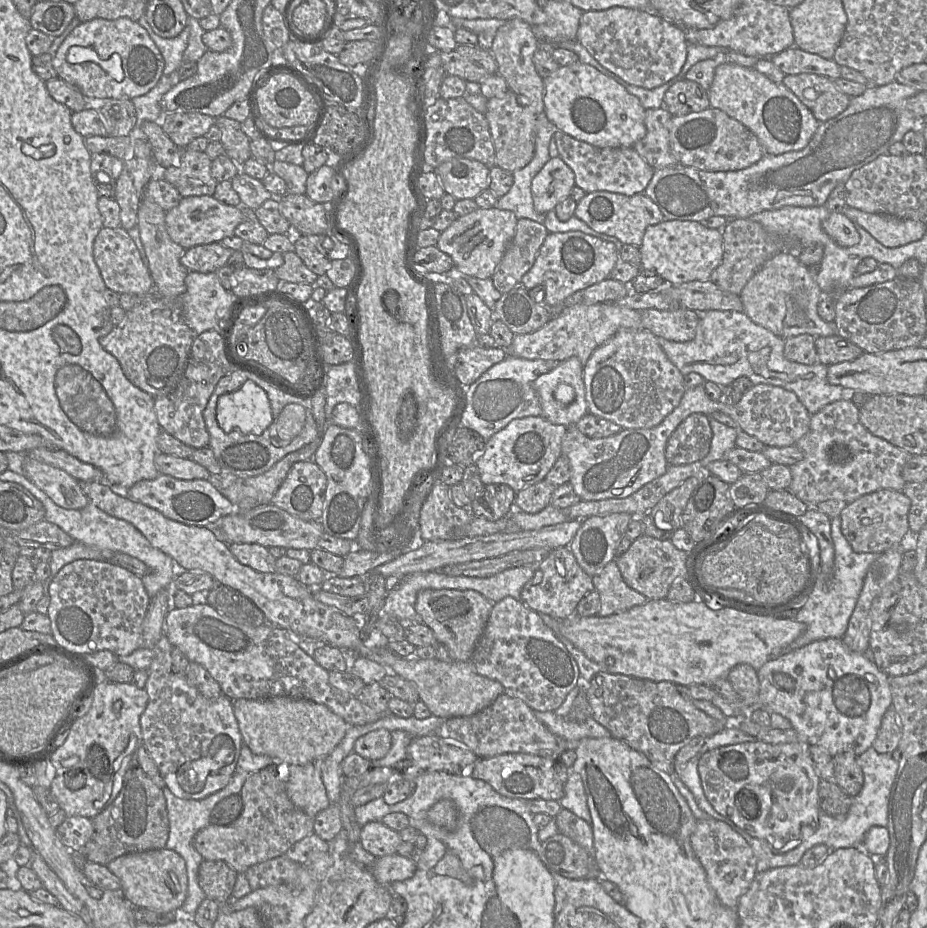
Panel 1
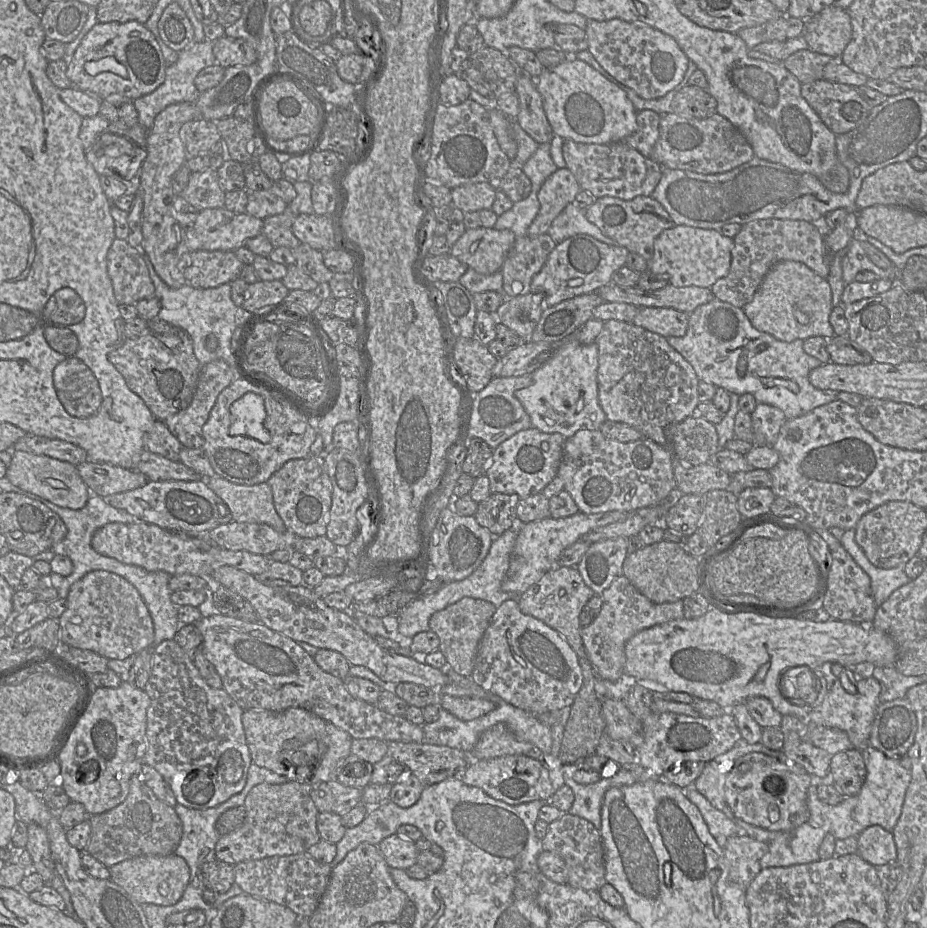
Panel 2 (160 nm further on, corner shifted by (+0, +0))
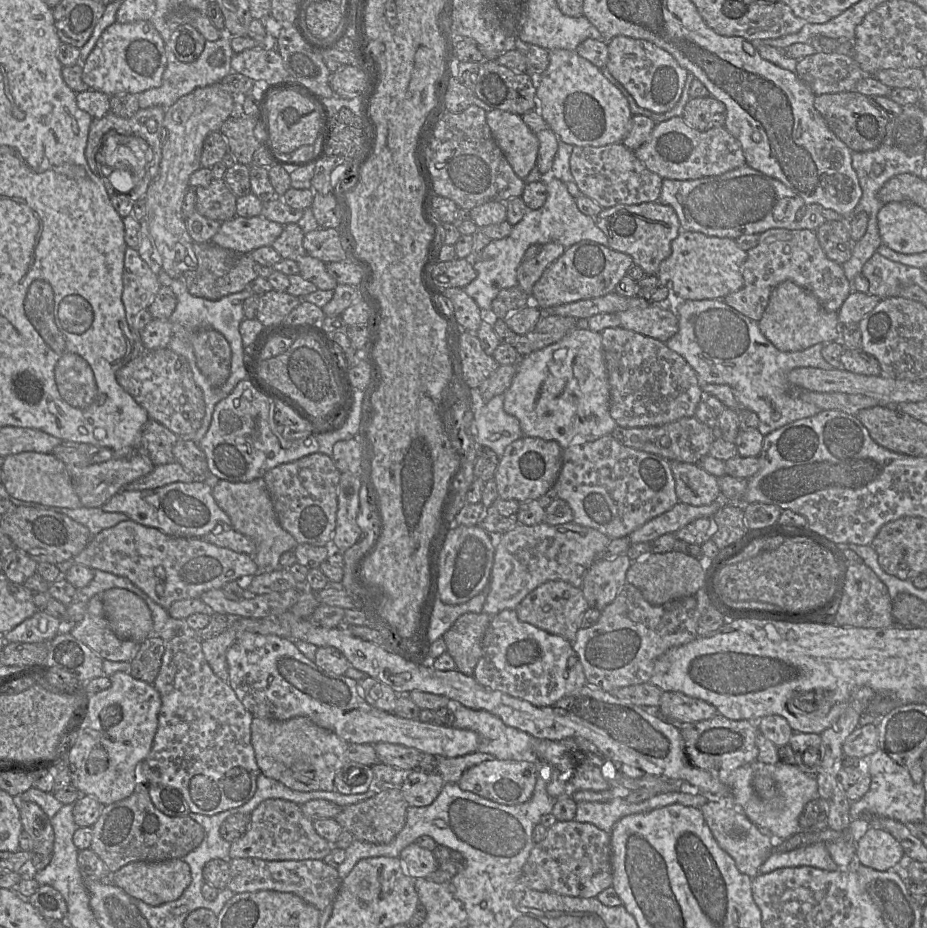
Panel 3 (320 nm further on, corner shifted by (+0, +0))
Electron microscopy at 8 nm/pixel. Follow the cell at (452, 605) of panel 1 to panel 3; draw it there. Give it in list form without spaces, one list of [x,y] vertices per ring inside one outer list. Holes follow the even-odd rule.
[[[485,612],[460,615],[442,636],[447,653],[453,658],[456,670],[473,676],[482,654],[482,640],[491,616]]]

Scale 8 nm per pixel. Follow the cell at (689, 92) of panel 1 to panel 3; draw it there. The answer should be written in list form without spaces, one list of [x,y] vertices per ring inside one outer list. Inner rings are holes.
[[[711,95],[690,98],[684,107],[682,118],[691,127],[706,131],[725,125],[726,107]]]

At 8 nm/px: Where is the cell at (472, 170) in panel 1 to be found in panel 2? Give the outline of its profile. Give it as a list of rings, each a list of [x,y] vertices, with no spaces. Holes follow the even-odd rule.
[[[487,182],[465,184],[451,190],[452,205],[463,212],[491,209],[496,189]]]

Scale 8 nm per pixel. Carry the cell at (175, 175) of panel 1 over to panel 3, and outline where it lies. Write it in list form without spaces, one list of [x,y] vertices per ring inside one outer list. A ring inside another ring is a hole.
[[[213,179],[206,187],[195,188],[196,211],[208,219],[224,222],[236,215],[237,197],[224,179]]]

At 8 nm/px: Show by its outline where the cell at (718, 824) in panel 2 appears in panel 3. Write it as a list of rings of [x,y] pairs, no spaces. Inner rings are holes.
[[[729,799],[708,800],[700,810],[718,845],[734,859],[737,869],[751,878],[760,874],[761,865],[773,854],[774,848],[777,846],[775,839],[771,839],[763,833],[742,812],[734,807]]]

